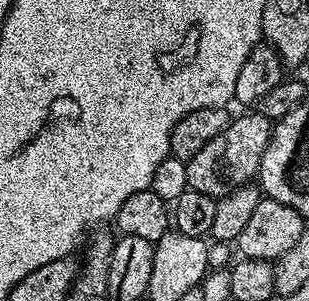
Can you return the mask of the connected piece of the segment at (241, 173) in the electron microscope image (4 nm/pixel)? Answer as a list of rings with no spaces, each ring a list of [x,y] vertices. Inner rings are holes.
[[[257,109],[252,110],[252,115],[232,118],[224,131],[201,145],[201,149],[197,149],[197,153],[186,160],[188,188],[197,193],[218,197],[228,195],[236,187],[250,184],[256,178],[272,126],[272,120],[265,118]]]

